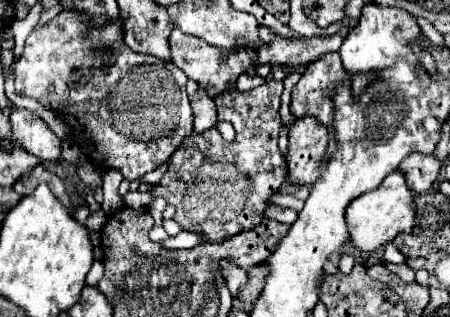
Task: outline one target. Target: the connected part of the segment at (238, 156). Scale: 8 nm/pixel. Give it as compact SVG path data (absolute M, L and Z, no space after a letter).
M265 81L263 85L249 89L249 91L239 91L235 87L227 89L225 93L215 97L217 105L217 121L229 121L233 123L237 135L233 141L225 141L217 127L211 127L199 135L191 135L187 141L187 149L177 149L169 157L169 171L163 175L163 179L157 183L153 189L153 197L163 197L167 203L171 203L177 213L175 221L193 233L203 231L207 237L205 241L217 243L221 239L227 239L229 235L237 235L241 231L251 231L257 227L263 219L263 211L267 209L267 199L271 193L279 189L279 185L287 177L287 161L281 155L277 147L277 137L281 131L281 115L279 115L279 105L281 105L281 91L283 91L283 81Z

